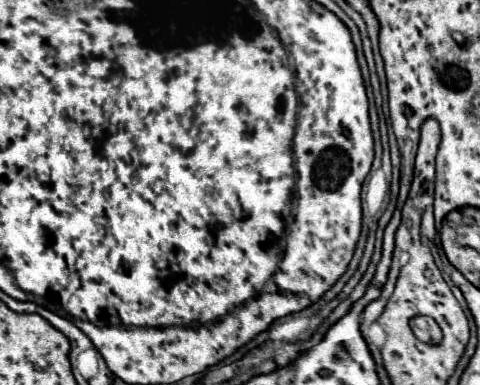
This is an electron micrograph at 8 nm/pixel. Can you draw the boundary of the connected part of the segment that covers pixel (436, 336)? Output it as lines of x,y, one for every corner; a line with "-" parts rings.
416,316
410,320
410,328
416,338
420,338
426,344
440,344
442,342
442,330
440,326
428,318
428,316

